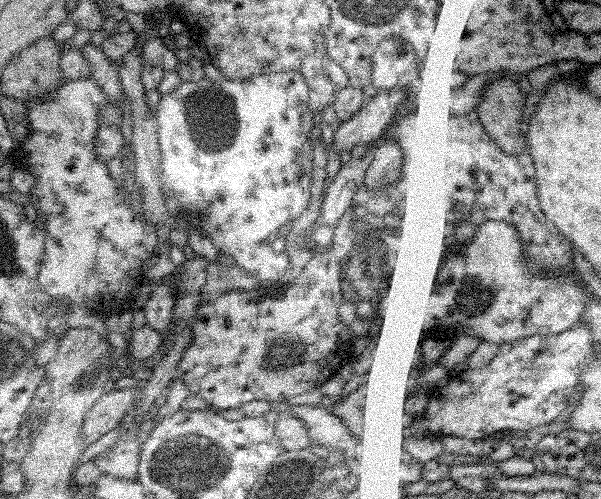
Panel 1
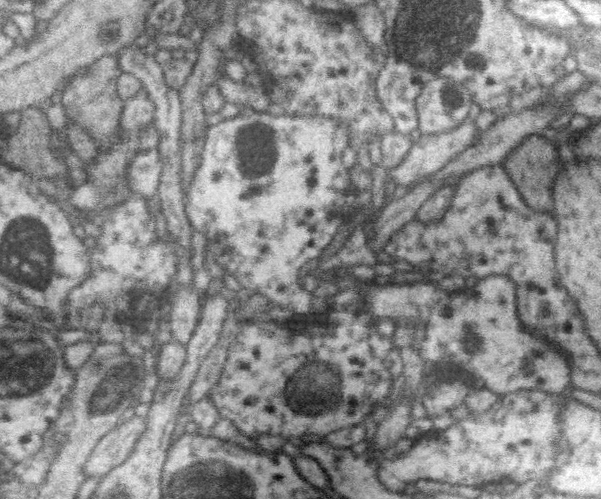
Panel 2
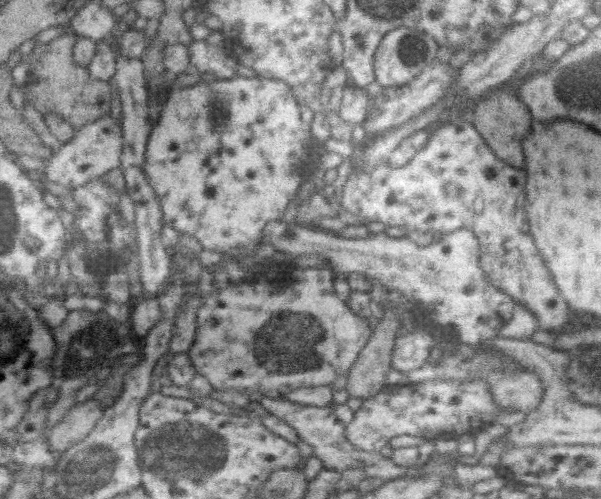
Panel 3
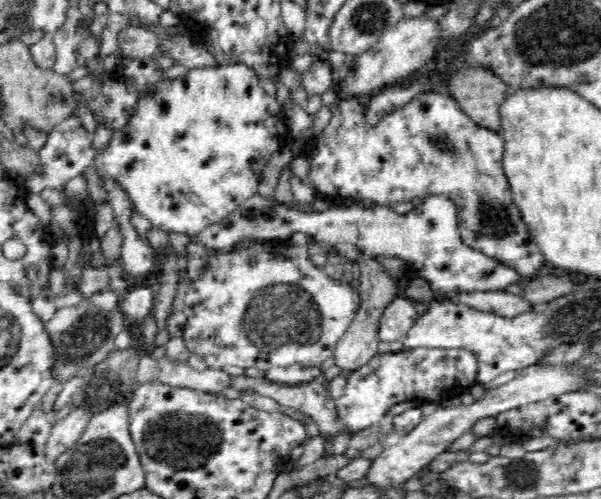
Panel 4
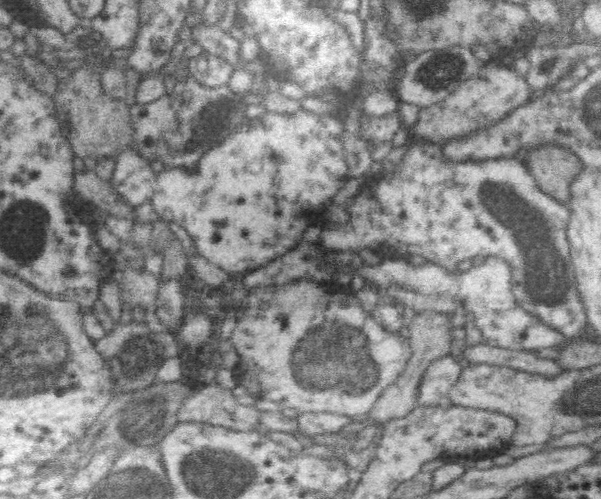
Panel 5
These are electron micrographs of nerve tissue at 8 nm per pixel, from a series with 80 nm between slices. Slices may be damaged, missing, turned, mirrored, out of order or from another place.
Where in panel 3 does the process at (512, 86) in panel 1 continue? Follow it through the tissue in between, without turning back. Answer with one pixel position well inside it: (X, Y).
(505, 123)

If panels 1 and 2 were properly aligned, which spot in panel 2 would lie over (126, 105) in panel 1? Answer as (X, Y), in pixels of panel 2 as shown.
(177, 127)

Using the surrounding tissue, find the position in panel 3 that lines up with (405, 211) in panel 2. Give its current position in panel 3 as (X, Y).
(369, 164)

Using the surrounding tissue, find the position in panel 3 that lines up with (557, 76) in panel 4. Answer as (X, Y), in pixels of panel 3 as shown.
(591, 127)

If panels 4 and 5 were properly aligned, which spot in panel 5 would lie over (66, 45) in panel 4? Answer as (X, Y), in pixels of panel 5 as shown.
(138, 70)

